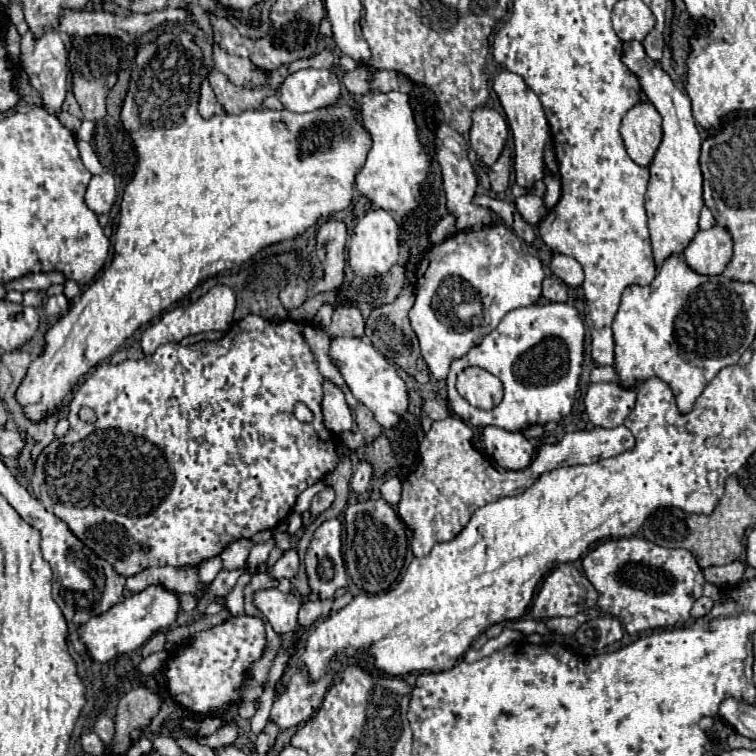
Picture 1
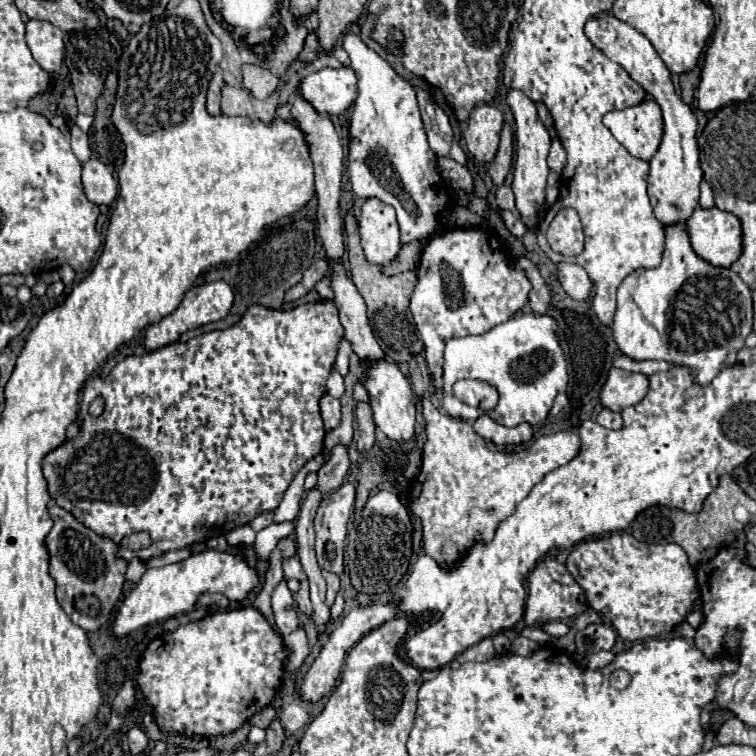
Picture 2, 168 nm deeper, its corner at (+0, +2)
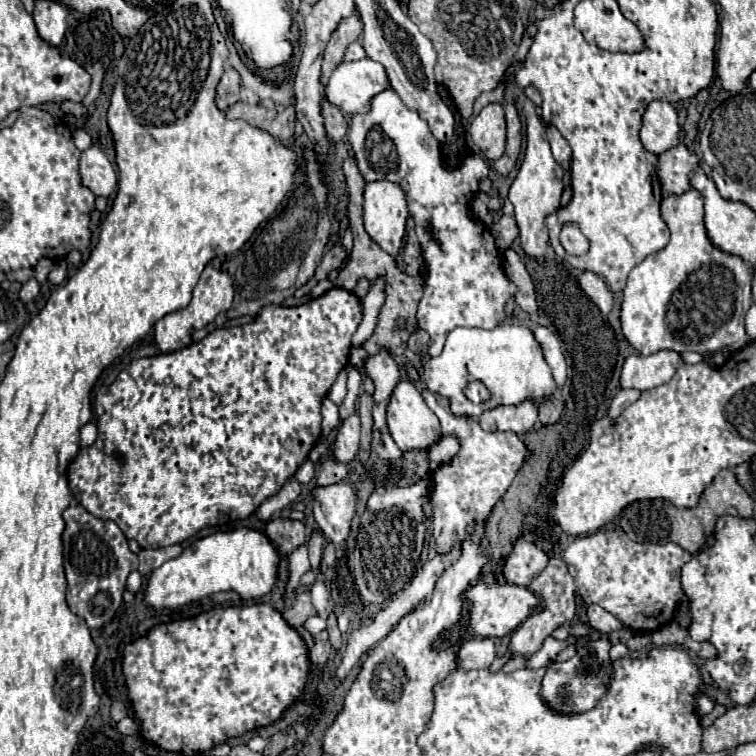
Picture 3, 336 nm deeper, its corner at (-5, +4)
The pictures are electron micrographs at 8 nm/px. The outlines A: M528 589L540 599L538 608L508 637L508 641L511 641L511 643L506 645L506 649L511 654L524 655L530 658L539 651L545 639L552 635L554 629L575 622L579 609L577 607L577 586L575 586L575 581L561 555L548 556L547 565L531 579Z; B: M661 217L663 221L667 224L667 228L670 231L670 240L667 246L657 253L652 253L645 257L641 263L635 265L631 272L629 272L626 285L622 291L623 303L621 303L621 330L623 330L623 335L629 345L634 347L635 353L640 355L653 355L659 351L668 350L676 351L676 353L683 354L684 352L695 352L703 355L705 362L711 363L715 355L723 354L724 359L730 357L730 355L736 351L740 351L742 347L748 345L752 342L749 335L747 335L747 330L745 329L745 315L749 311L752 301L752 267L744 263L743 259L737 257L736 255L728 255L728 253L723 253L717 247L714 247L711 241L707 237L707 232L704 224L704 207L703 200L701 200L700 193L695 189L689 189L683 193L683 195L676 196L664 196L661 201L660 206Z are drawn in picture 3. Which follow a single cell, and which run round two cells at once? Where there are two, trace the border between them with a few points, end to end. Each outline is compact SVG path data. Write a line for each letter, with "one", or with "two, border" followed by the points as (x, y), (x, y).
A: one
B: one

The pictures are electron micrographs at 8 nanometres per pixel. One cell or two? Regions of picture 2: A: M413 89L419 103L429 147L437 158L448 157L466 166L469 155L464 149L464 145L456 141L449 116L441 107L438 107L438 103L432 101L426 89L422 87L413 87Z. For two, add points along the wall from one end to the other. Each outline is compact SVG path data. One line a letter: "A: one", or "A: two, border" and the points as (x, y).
A: one

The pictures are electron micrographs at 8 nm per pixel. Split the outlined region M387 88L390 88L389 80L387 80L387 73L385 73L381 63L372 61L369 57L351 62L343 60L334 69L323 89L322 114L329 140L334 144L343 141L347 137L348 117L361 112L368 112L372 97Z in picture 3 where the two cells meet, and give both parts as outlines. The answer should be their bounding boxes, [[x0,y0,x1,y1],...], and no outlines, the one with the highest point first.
[[323,57,389,117],[322,100,349,144]]

